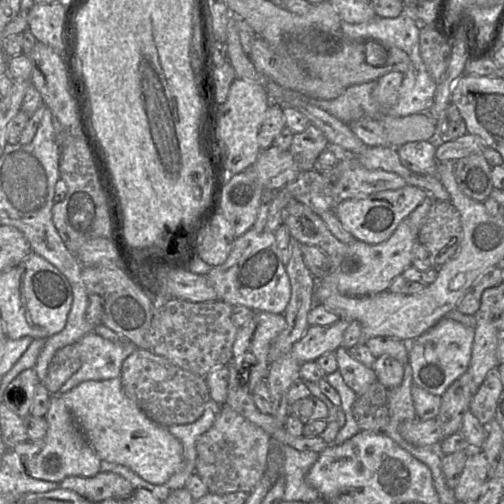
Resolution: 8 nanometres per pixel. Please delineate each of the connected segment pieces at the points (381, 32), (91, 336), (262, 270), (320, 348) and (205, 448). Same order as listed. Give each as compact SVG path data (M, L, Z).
M402 13L396 18L375 16L359 24L342 21L340 27L344 37L349 40L378 39L404 51L418 70L424 65L419 48L421 29L406 14Z
M102 324L74 343L74 347L79 353L82 365L61 386L59 395L85 381L120 377L124 360L138 349L133 342Z
M248 230L235 239L227 260L206 275L218 299L232 306L246 306L254 311L283 314L291 295L291 286L273 232Z
M338 319L329 326L309 326L302 338L294 343L291 356L299 363L316 361L321 355L335 352L341 346L350 321Z
M222 405L218 409L214 424L195 443L195 473L205 483L209 493L250 493L266 471L270 440L271 436L261 427L228 406Z

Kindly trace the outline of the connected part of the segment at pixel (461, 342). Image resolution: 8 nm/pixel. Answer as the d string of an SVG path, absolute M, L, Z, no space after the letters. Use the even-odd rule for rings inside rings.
M442 318L434 327L409 343L408 363L412 368L414 385L435 396L442 396L447 388L467 371L471 360L474 332L475 328Z

